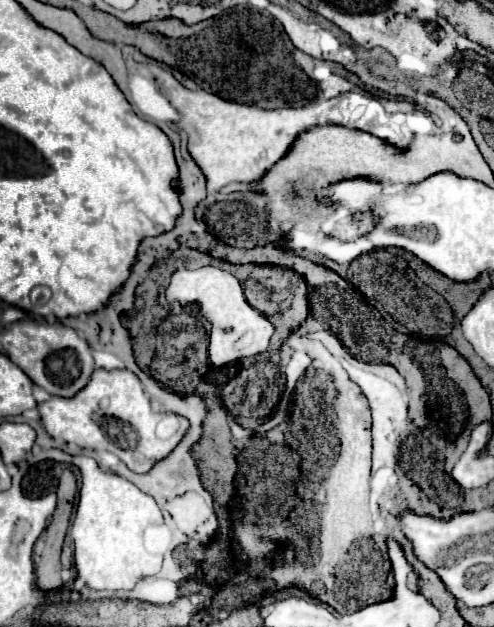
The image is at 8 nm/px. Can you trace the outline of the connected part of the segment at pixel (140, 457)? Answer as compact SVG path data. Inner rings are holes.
M96 369L86 387L74 397L56 397L38 403L40 423L52 435L84 449L106 449L116 453L132 471L146 473L158 459L164 459L186 431L186 421L174 413L150 411L142 383L126 369Z

